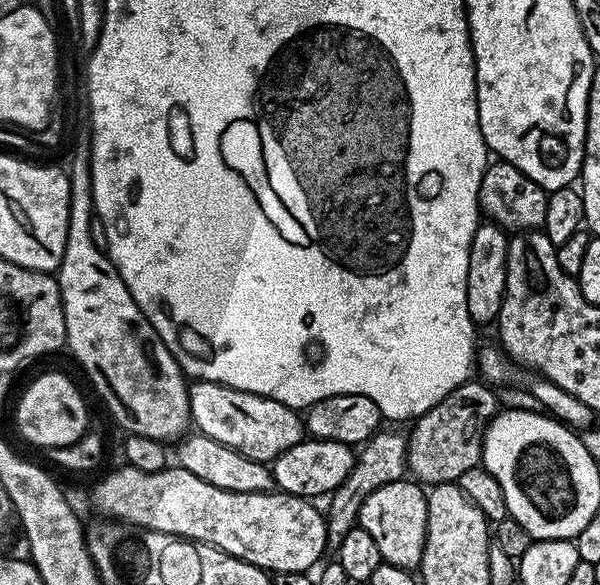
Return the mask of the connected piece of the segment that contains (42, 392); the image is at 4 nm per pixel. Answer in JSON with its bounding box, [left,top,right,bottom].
[16,372,88,450]

